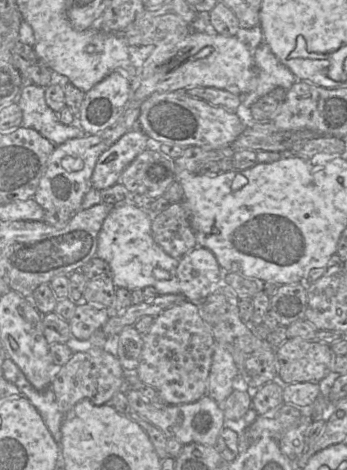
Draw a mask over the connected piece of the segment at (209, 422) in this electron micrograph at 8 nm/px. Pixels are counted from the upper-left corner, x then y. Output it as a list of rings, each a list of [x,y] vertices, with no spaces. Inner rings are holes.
[[[124,383],[121,390],[127,396],[131,409],[141,417],[160,429],[167,439],[175,439],[181,444],[198,443],[206,446],[215,446],[218,435],[224,427],[224,413],[221,406],[207,394],[199,400],[180,405],[154,405],[145,400],[138,391]]]

